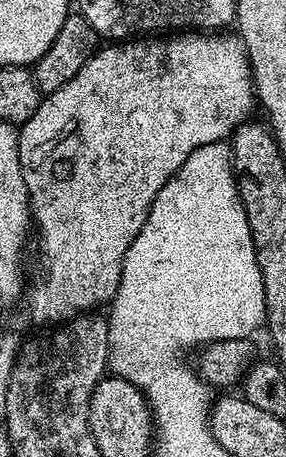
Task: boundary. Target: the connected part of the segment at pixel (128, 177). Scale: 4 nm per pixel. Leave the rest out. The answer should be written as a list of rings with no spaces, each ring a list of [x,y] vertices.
[[[178,32],[173,36],[138,36],[133,40],[118,40],[95,50],[88,64],[84,64],[84,68],[80,68],[80,72],[76,72],[76,76],[72,76],[72,80],[68,80],[64,88],[56,88],[56,92],[45,95],[39,101],[36,112],[32,112],[30,119],[23,122],[17,131],[18,163],[30,197],[32,226],[36,234],[38,230],[38,250],[42,253],[42,267],[35,272],[34,283],[31,286],[29,283],[28,293],[25,295],[31,320],[52,322],[51,324],[66,323],[83,312],[97,311],[111,302],[120,284],[124,256],[132,240],[136,240],[140,228],[144,228],[144,220],[148,220],[152,200],[156,200],[160,188],[164,188],[167,180],[178,171],[180,164],[184,164],[187,156],[196,152],[196,148],[229,139],[236,127],[253,115],[250,114],[253,110],[256,110],[256,99],[250,61],[242,39],[234,32]]]

